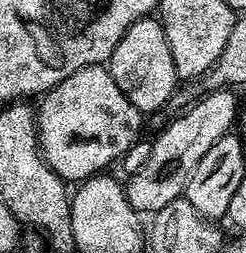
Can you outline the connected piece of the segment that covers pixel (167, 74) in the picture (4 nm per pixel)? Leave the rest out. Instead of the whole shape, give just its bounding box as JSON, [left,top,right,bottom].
[108,16,180,115]

